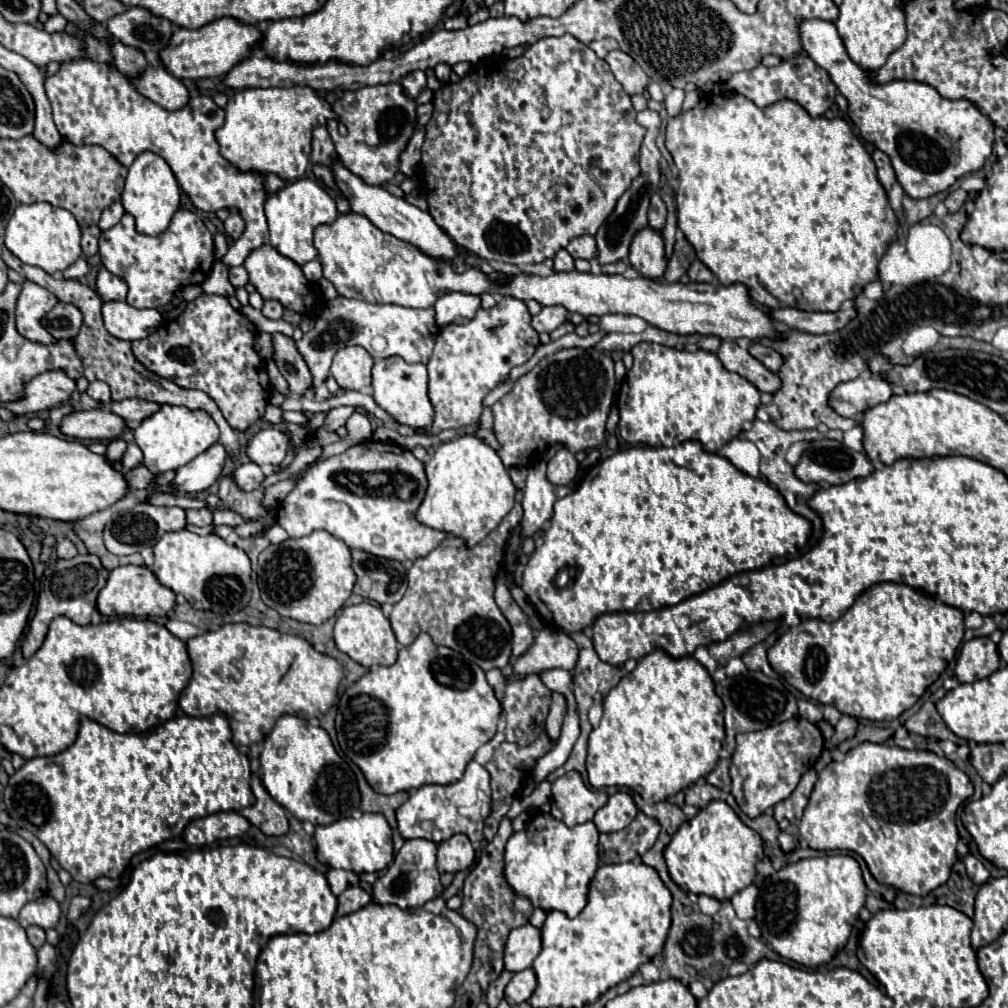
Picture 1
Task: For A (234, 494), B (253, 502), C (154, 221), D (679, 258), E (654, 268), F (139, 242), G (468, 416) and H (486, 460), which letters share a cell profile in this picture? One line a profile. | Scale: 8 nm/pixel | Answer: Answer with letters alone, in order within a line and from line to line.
A B
C
D
E
F
G
H

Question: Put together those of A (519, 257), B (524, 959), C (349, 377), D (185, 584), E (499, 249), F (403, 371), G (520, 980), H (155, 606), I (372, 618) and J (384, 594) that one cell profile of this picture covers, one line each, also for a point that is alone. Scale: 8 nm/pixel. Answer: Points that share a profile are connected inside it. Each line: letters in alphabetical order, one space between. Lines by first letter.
A E
B
C
D
F
G
H
I
J

